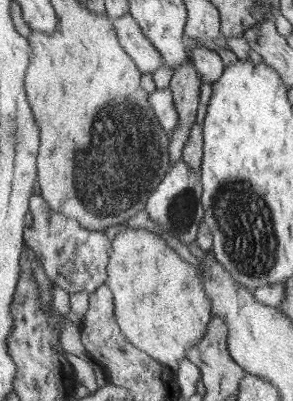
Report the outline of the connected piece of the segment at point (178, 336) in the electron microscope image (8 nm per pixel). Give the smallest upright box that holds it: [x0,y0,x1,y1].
[106,228,212,373]

